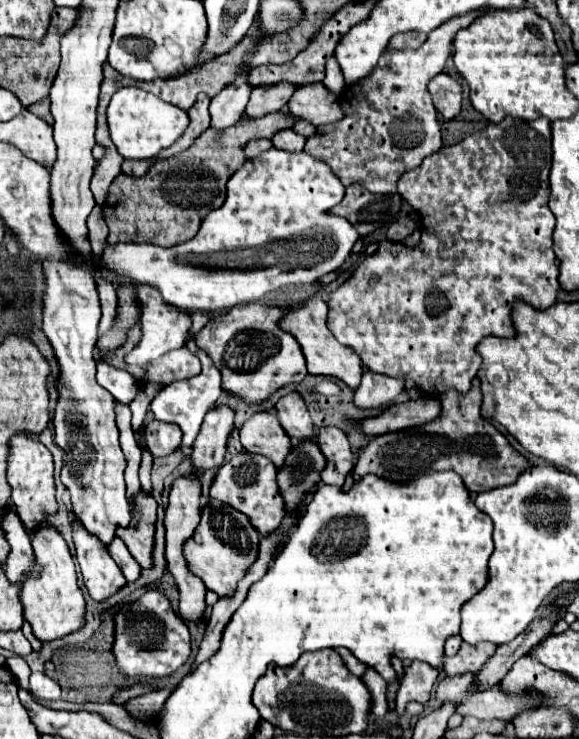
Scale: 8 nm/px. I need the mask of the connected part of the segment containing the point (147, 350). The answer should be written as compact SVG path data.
M132 282L138 290L138 302L140 302L140 328L142 328L142 338L138 342L138 346L134 346L134 350L130 354L126 354L126 364L138 364L140 368L146 368L150 364L150 360L160 358L162 354L174 350L174 348L182 348L188 342L188 330L192 326L190 322L190 314L170 306L168 302L162 302L162 296L158 294L158 290L154 290L154 286L138 286L138 282Z

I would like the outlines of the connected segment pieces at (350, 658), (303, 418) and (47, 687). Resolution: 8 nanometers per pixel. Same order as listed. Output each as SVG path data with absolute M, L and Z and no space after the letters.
M338 648L338 654L344 658L344 662L346 662L346 666L350 668L352 674L362 676L362 674L366 672L366 666L364 666L362 662L358 662L358 660L354 658L354 654L350 654L350 650L342 650L342 648Z
M290 392L288 396L280 398L280 402L276 404L276 410L278 410L278 420L288 436L296 440L314 440L316 436L314 424L298 392Z
M44 672L30 674L30 692L38 700L58 700L60 698L60 686L52 678L48 678Z

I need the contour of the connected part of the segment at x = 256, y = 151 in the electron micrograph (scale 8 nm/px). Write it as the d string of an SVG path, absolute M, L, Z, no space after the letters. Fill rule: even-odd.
M260 139L258 141L248 143L245 147L245 154L248 159L252 159L270 148L271 141L269 139Z

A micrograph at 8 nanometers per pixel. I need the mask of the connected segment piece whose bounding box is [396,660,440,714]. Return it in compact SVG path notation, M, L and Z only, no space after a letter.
M412 662L406 668L406 674L402 678L402 686L396 698L396 712L402 714L406 710L406 704L410 700L416 700L420 704L428 704L428 700L432 698L432 688L436 684L438 678L438 670L434 670L430 664L426 662Z

